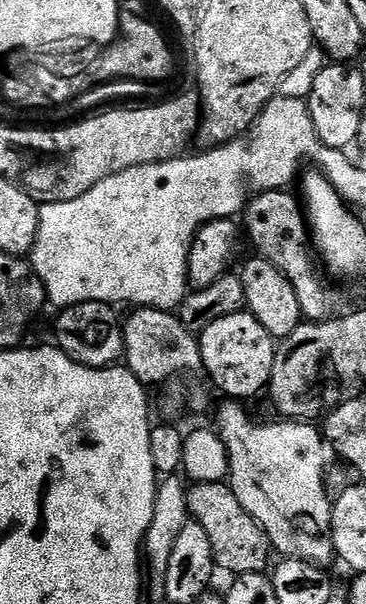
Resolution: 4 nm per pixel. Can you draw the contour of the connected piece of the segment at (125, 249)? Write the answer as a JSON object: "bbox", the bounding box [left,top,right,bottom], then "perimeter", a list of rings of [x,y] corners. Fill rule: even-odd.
{"bbox":[32,95,323,310],"perimeter":[[[276,95],[254,122],[253,133],[254,137],[198,151],[202,153],[195,157],[179,155],[167,161],[128,167],[128,171],[108,175],[108,179],[96,183],[92,191],[84,191],[84,195],[76,199],[39,204],[32,264],[44,283],[49,304],[65,307],[89,301],[127,301],[130,307],[177,310],[188,292],[189,255],[198,230],[218,218],[237,218],[237,213],[239,216],[248,204],[246,188],[253,177],[255,190],[285,190],[289,186],[286,184],[290,181],[290,173],[278,165],[298,165],[323,148],[312,123],[309,104],[300,98]]]}

